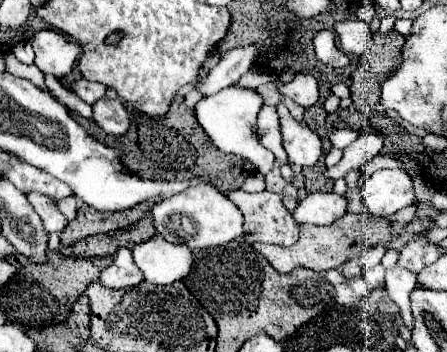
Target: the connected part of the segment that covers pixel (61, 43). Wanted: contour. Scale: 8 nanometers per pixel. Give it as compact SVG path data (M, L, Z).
M40 30L30 40L36 60L34 64L44 72L56 78L70 74L76 56L80 54L80 46L68 42L62 34L54 30Z

